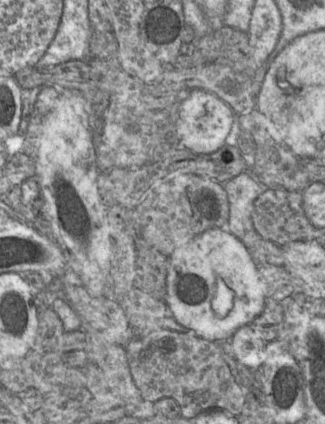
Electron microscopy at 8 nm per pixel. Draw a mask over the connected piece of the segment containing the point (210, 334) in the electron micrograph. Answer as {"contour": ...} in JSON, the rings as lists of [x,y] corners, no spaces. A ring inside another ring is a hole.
{"contour":[[[211,228],[197,235],[183,246],[178,247],[167,259],[167,291],[165,303],[169,314],[182,326],[192,331],[197,336],[207,339],[211,342],[229,341],[232,335],[242,326],[248,325],[262,312],[266,298],[264,295],[264,286],[262,284],[257,264],[252,258],[244,244],[226,228]]]}

